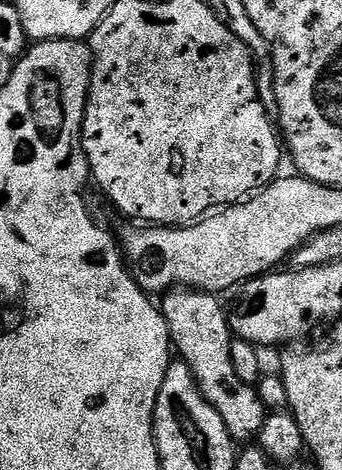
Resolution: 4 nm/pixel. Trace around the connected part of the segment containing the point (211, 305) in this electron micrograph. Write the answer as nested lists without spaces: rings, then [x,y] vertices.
[[[171,289],[161,296],[160,310],[168,325],[168,333],[173,350],[177,358],[192,369],[192,377],[198,383],[199,389],[204,393],[208,405],[220,413],[220,421],[224,421],[224,429],[228,429],[230,438],[235,444],[246,445],[249,441],[257,440],[260,429],[264,425],[268,408],[263,405],[258,396],[257,390],[253,386],[240,381],[239,374],[235,372],[235,366],[232,363],[232,345],[234,339],[230,330],[230,320],[228,311],[222,308],[222,303],[217,294],[209,291],[200,291],[197,289]]]

